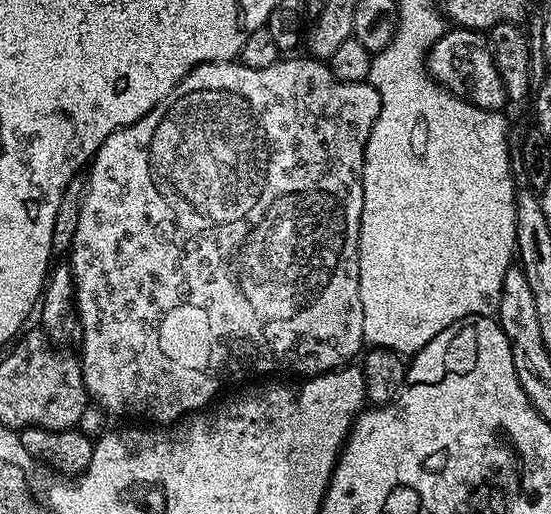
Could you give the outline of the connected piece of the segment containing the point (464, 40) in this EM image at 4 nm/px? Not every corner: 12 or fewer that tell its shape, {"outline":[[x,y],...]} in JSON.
{"outline":[[447,29],[426,55],[439,86],[501,111],[506,89],[485,33]]}

